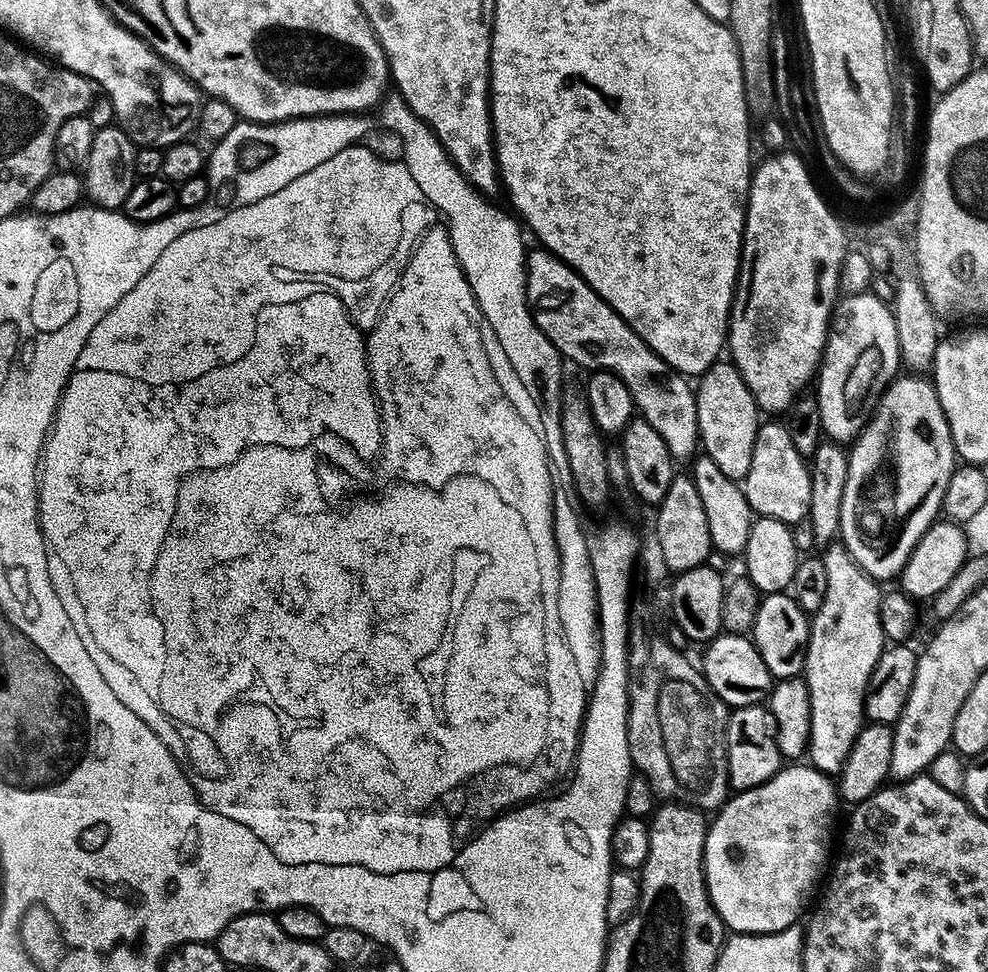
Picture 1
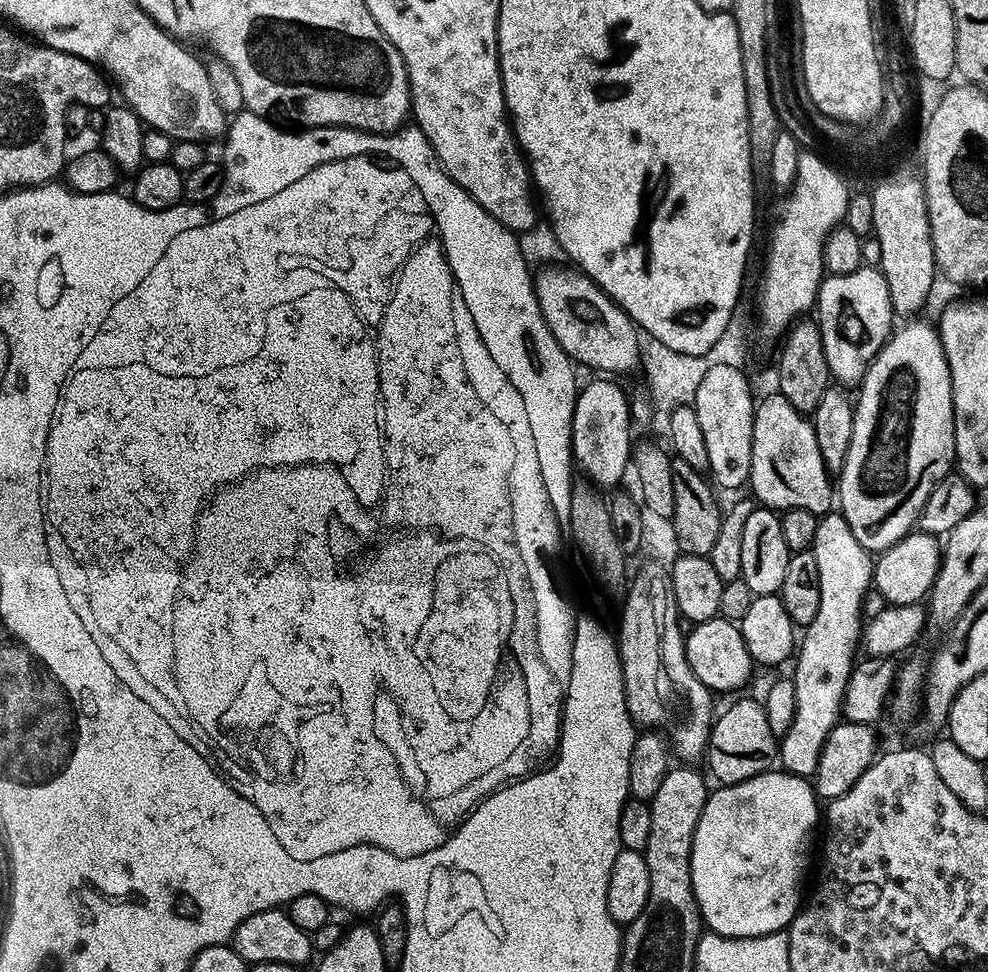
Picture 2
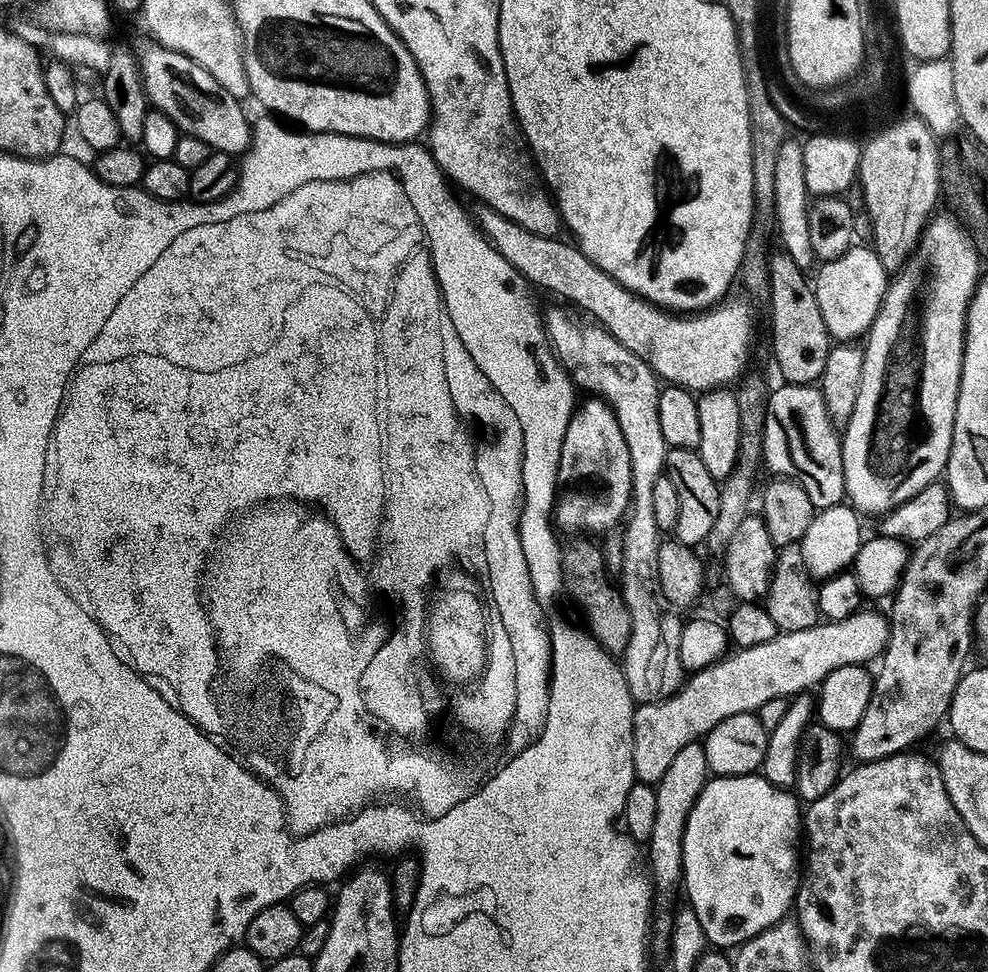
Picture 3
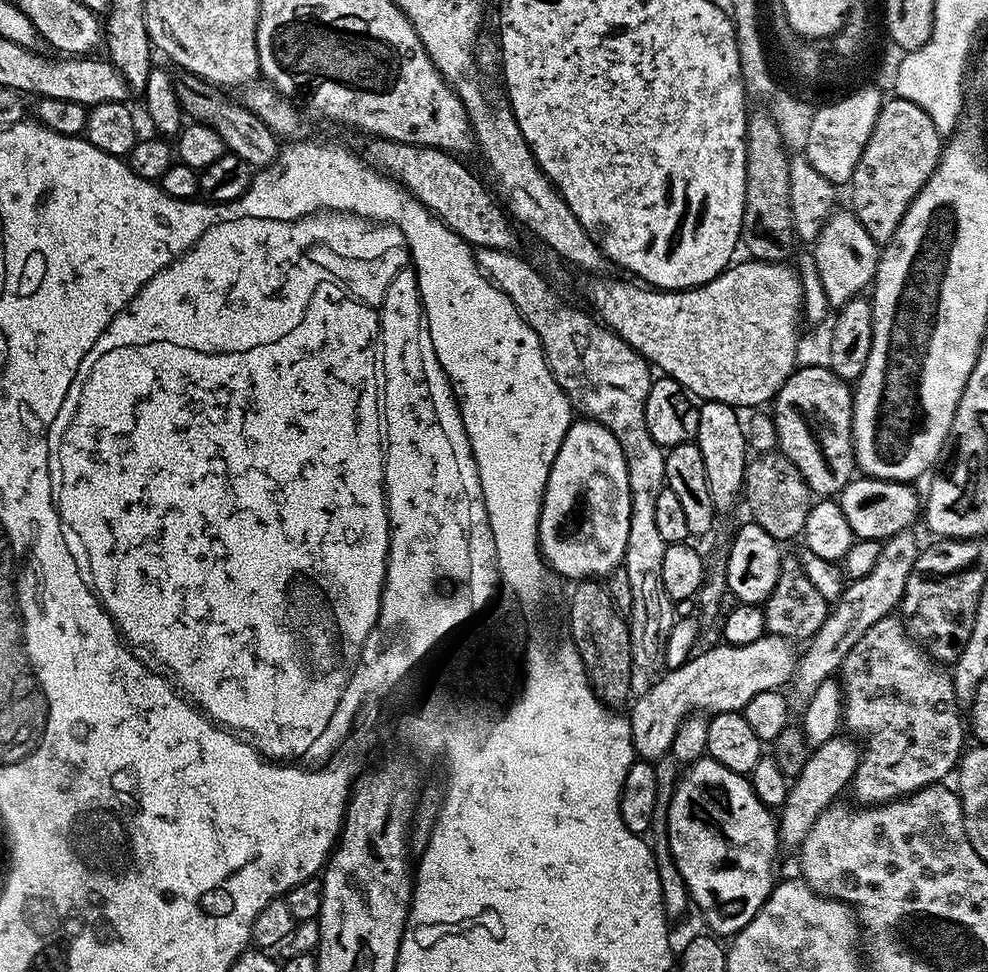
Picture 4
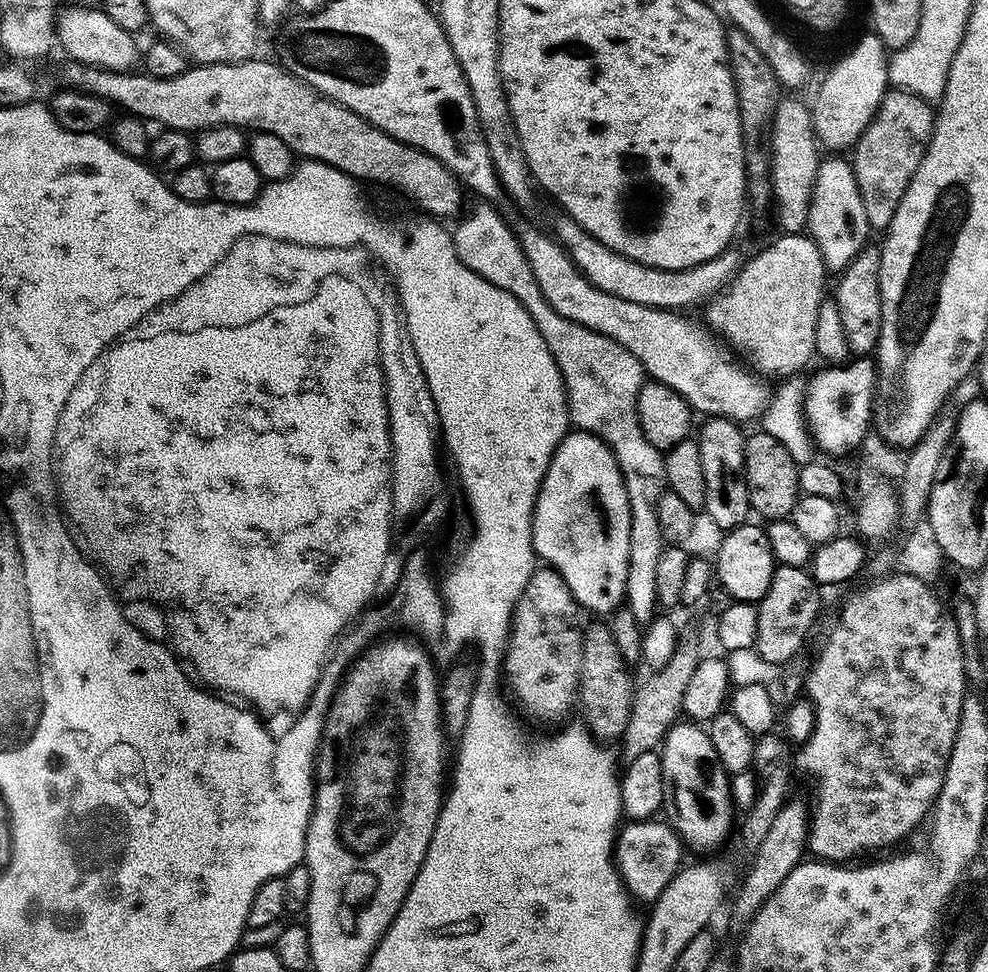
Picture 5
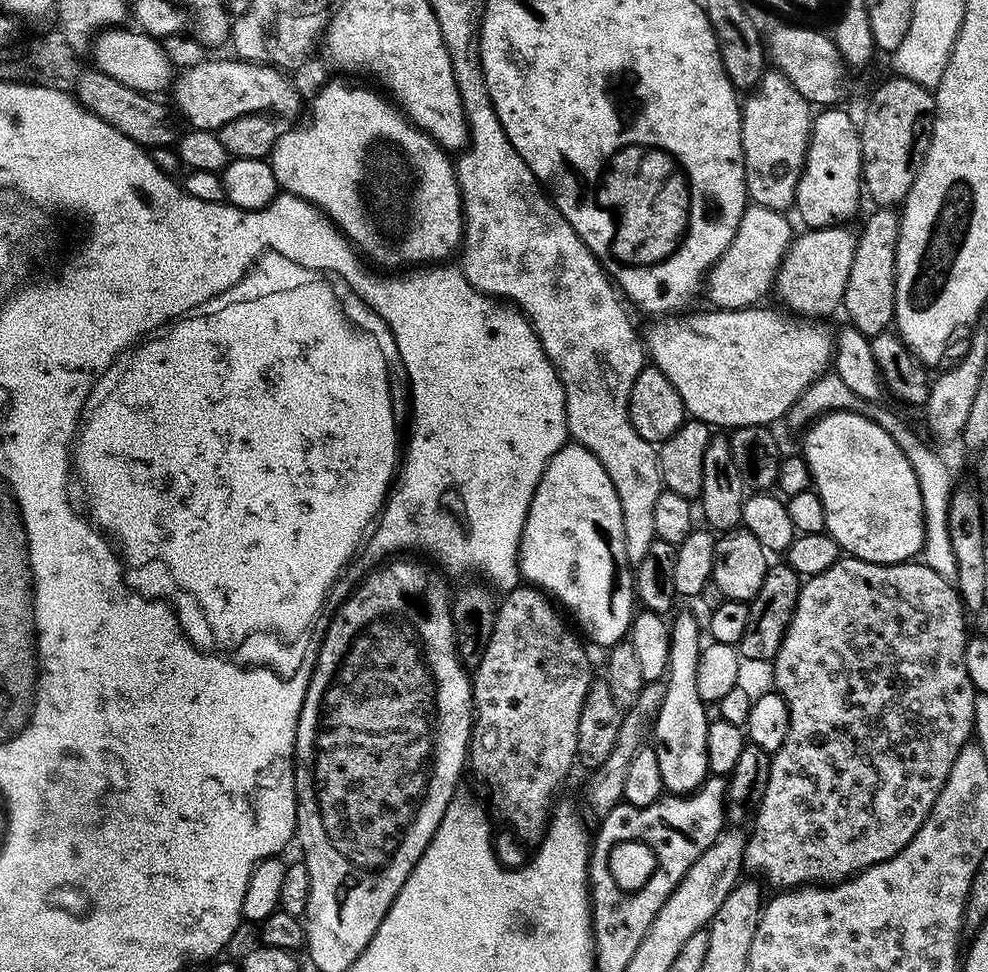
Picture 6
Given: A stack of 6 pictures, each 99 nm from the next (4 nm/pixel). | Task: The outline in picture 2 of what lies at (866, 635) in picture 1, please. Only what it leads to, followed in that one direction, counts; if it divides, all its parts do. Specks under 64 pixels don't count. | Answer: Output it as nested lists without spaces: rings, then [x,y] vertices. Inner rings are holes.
[[[832,510],[818,519],[818,534],[814,534],[814,542],[810,551],[818,558],[818,582],[822,582],[822,606],[818,606],[818,618],[810,622],[804,629],[804,641],[798,644],[798,655],[795,657],[796,673],[791,677],[796,695],[796,713],[790,730],[778,744],[778,760],[783,771],[791,772],[793,776],[805,778],[815,777],[818,758],[824,749],[826,738],[842,720],[844,695],[852,669],[857,663],[855,648],[861,643],[863,600],[868,590],[874,584],[874,556],[867,552],[854,538],[854,530],[846,522],[839,511]]]

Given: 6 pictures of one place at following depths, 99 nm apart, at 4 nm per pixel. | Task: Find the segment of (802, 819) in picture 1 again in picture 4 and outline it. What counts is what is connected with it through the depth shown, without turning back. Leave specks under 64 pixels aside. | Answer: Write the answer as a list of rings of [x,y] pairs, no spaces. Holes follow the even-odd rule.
[[[709,756],[687,765],[672,792],[667,814],[670,850],[684,879],[691,903],[700,907],[705,922],[713,928],[711,931],[717,937],[731,938],[741,932],[772,893],[776,847],[781,847],[782,841],[778,835],[777,817],[764,804],[767,803],[757,796],[747,775],[726,770],[726,766]]]

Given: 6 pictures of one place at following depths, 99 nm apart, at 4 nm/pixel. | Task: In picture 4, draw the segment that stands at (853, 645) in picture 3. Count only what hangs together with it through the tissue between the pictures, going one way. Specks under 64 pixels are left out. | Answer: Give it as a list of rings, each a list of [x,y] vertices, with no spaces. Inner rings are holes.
[[[768,632],[746,645],[733,646],[726,642],[720,642],[720,645],[718,646],[708,648],[700,654],[698,652],[694,655],[691,655],[690,658],[679,667],[667,669],[662,674],[665,675],[658,682],[654,683],[632,706],[632,713],[630,713],[630,719],[632,722],[631,742],[636,750],[637,757],[646,762],[655,762],[659,759],[663,759],[671,751],[674,734],[677,733],[677,730],[680,728],[680,725],[682,725],[685,718],[688,715],[695,713],[692,712],[695,709],[702,711],[699,713],[713,715],[716,715],[718,713],[741,712],[744,710],[745,706],[749,704],[750,700],[754,698],[754,696],[760,693],[783,689],[792,680],[794,674],[796,652],[793,652],[792,648],[793,645],[789,641],[785,640],[784,637]]]

